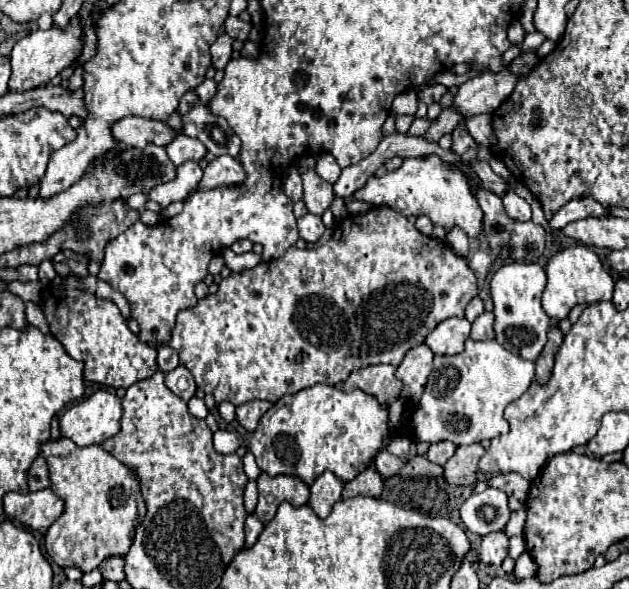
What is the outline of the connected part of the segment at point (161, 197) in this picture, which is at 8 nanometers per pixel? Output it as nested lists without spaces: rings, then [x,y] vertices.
[[[185,161],[175,169],[175,179],[169,183],[155,185],[149,193],[137,193],[127,199],[131,209],[145,209],[147,201],[157,201],[161,207],[167,207],[173,201],[185,201],[199,185],[203,177],[203,169],[197,161]]]

